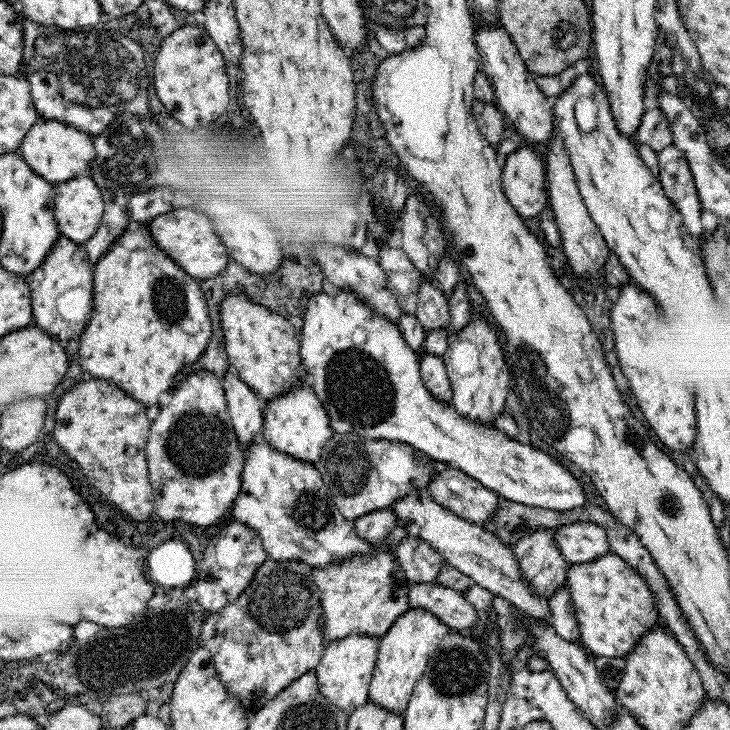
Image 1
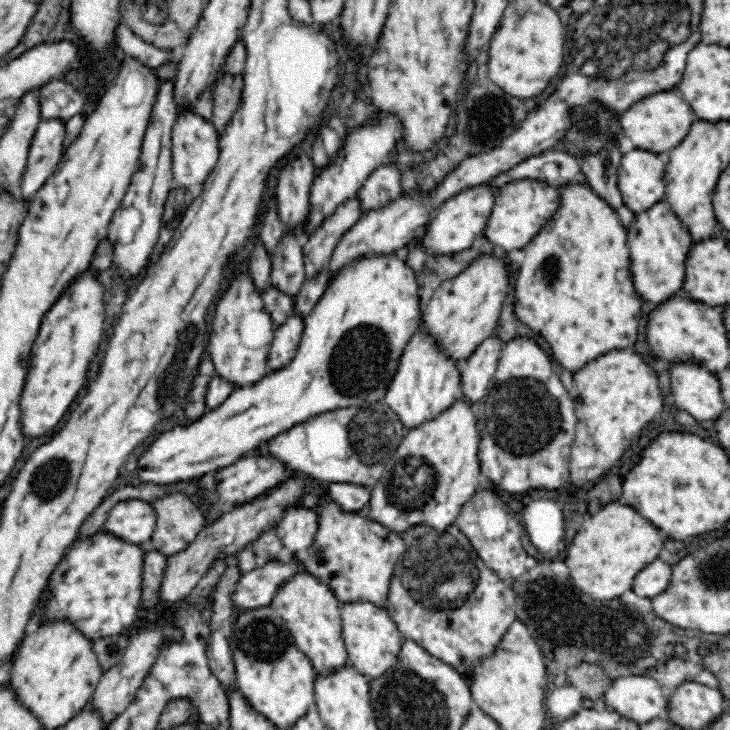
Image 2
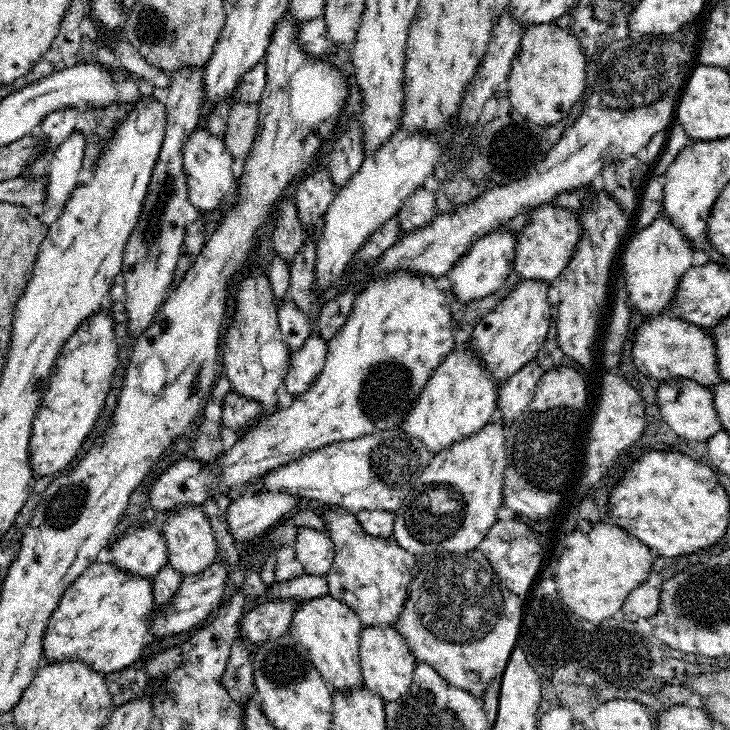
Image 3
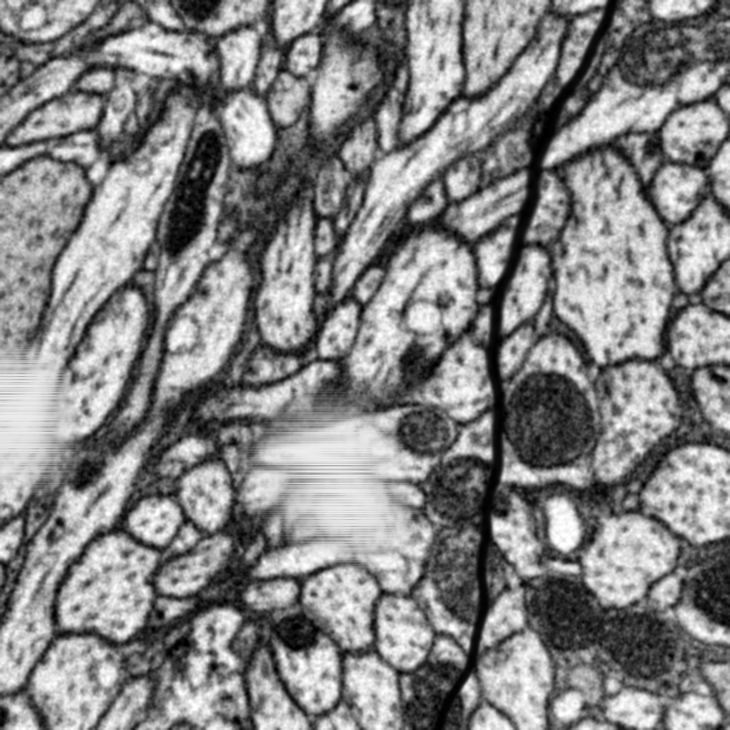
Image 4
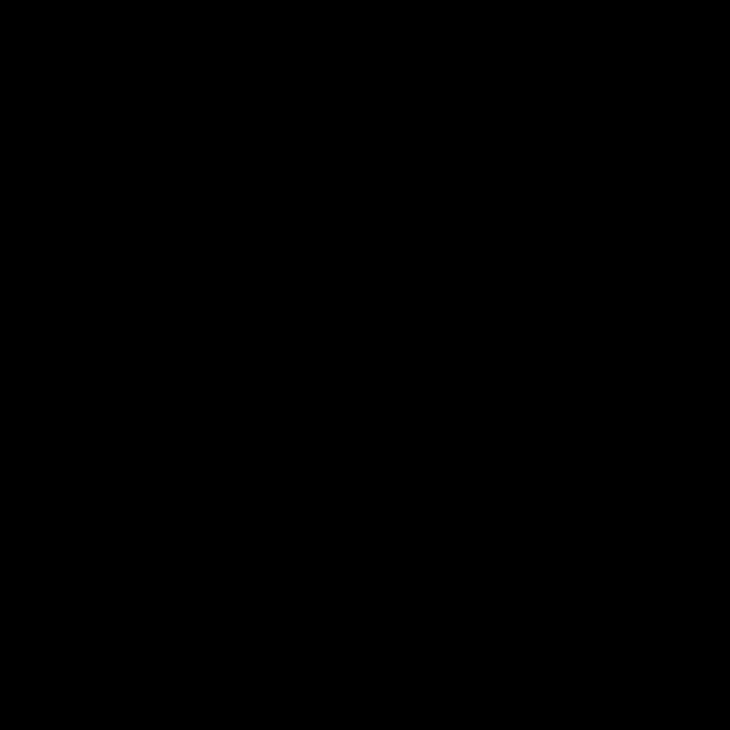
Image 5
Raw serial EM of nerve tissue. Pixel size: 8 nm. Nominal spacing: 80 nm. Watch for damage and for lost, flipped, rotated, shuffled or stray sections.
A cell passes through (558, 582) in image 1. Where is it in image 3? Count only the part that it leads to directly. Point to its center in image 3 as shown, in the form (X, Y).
(191, 543)

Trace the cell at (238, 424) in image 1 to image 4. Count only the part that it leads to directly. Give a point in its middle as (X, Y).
(510, 354)

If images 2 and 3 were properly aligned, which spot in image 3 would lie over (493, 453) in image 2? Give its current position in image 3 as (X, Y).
(522, 486)

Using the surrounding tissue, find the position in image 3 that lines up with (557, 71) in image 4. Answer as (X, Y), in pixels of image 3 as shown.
(505, 88)

